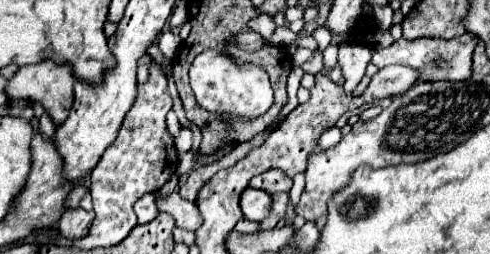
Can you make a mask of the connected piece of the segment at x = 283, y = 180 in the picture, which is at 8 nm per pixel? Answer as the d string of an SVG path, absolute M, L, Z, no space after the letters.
M268 170L260 176L254 176L250 180L250 188L260 188L260 190L266 190L268 194L274 194L274 192L290 192L292 188L292 178L282 172L282 170Z

